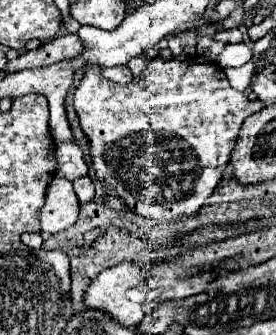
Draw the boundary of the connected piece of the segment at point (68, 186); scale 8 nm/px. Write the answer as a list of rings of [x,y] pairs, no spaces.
[[[54,176],[46,188],[46,204],[40,212],[42,232],[56,234],[64,228],[70,228],[78,220],[78,196],[72,188],[72,182]]]

